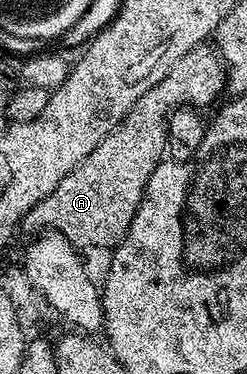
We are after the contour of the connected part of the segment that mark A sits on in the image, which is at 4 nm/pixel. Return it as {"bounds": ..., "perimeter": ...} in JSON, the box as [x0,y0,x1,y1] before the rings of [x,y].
{"bounds":[22,44,227,252],"perimeter":[[[204,44],[185,52],[185,56],[181,56],[181,60],[177,60],[177,64],[173,64],[173,68],[165,72],[165,77],[157,80],[157,84],[153,84],[153,88],[149,88],[149,92],[145,92],[145,96],[137,100],[137,104],[133,104],[125,120],[121,120],[121,124],[113,128],[113,132],[109,132],[109,136],[105,136],[105,140],[101,140],[101,144],[97,144],[97,148],[93,148],[93,152],[89,152],[89,156],[85,156],[85,160],[81,160],[81,164],[77,164],[77,168],[73,168],[73,172],[69,172],[69,176],[65,176],[65,180],[61,180],[61,184],[57,184],[57,188],[49,192],[49,196],[45,196],[45,200],[41,200],[23,217],[22,229],[27,229],[31,236],[40,232],[60,234],[80,252],[110,251],[119,246],[129,232],[129,224],[133,224],[133,216],[147,193],[149,176],[153,176],[160,162],[164,161],[167,150],[167,122],[172,114],[180,108],[214,107],[220,101],[219,93],[224,93],[226,82],[227,72],[218,50]]]}

